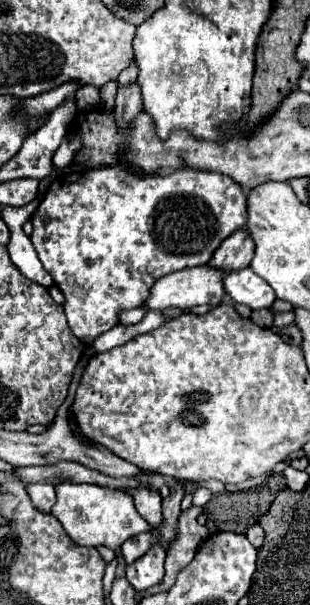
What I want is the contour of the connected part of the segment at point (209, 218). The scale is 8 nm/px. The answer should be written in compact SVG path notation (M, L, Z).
M104 167L104 169L88 169L88 171L78 171L72 175L62 175L56 179L56 187L50 187L44 201L40 203L40 216L34 215L32 218L33 232L30 235L32 245L38 253L38 259L42 261L44 269L52 275L56 287L64 293L66 303L64 303L64 313L68 319L68 325L72 329L72 333L84 341L84 343L92 343L98 335L102 335L104 331L110 331L114 325L118 325L118 313L124 309L136 309L142 307L142 303L148 297L150 287L154 285L156 279L174 273L174 271L182 271L188 267L198 267L198 265L206 265L212 257L212 253L220 247L220 243L230 237L234 231L238 231L240 227L246 225L246 193L240 189L240 185L236 185L230 177L218 175L218 173L204 173L204 171L196 171L196 169L178 169L176 173L170 175L146 175L146 177L136 177L126 173L120 167Z

